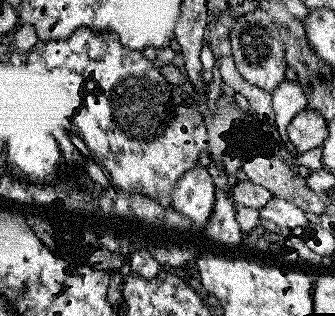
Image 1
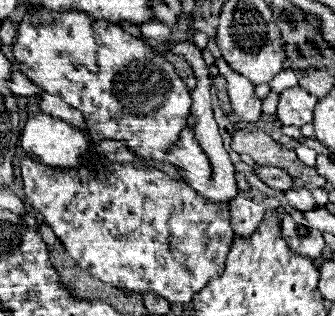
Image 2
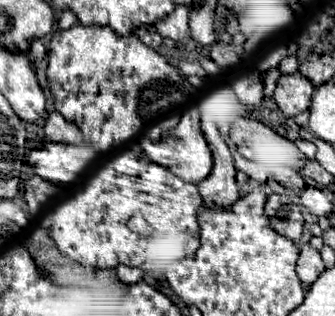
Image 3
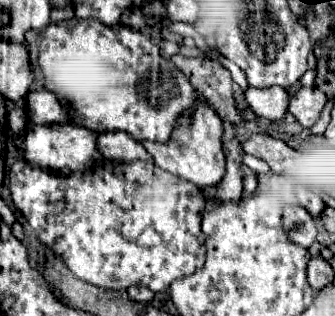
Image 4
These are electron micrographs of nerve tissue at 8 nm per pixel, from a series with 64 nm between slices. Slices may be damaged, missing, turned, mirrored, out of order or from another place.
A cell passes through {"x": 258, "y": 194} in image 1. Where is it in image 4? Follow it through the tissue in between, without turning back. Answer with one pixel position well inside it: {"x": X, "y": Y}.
{"x": 311, "y": 202}

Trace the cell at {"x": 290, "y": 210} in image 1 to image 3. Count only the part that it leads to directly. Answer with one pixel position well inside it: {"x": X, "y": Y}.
{"x": 314, "y": 200}

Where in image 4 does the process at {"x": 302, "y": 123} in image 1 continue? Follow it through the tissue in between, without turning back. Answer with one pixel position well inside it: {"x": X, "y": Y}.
{"x": 306, "y": 105}

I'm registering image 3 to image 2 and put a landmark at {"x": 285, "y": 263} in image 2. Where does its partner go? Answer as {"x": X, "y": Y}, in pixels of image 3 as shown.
{"x": 263, "y": 246}

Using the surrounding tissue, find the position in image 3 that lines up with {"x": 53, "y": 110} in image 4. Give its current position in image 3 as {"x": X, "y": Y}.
{"x": 70, "y": 132}

